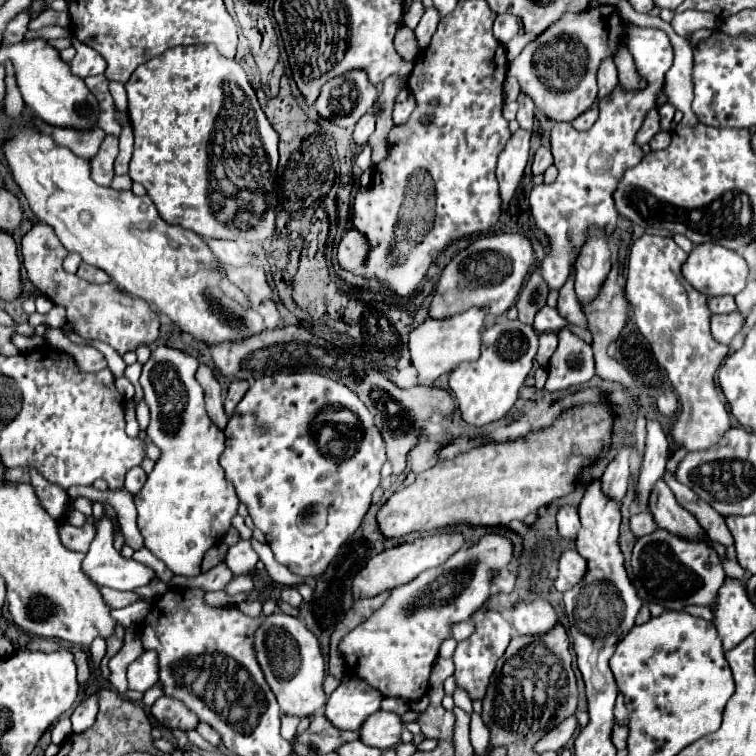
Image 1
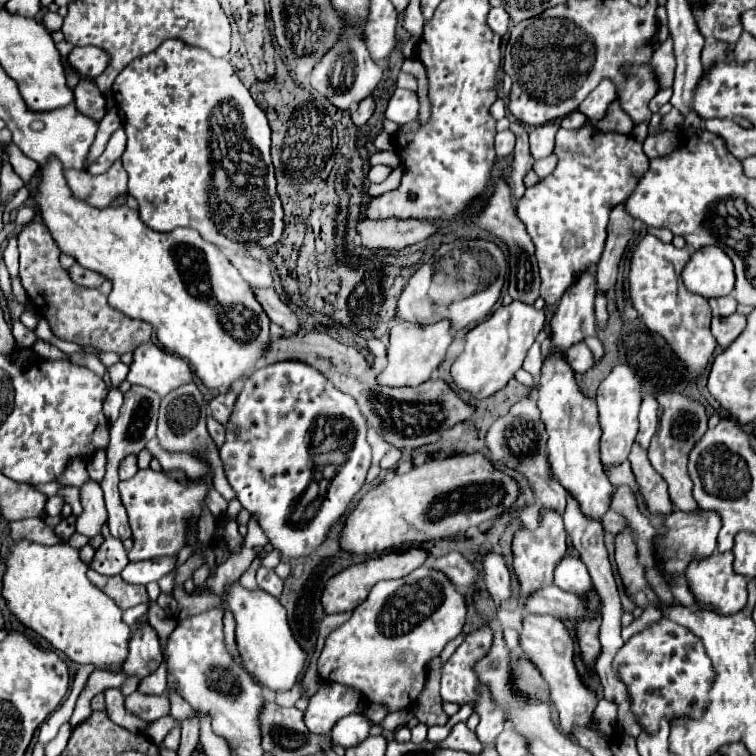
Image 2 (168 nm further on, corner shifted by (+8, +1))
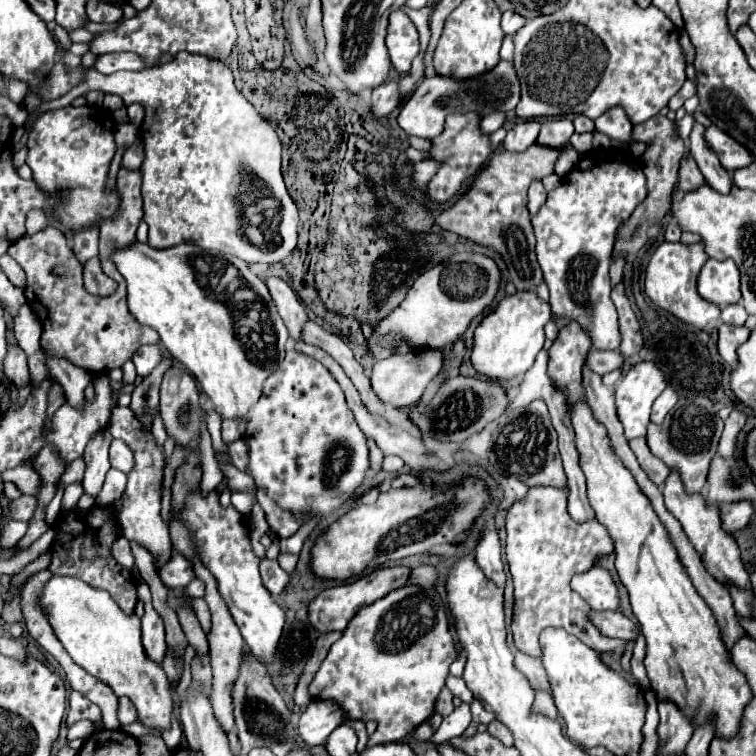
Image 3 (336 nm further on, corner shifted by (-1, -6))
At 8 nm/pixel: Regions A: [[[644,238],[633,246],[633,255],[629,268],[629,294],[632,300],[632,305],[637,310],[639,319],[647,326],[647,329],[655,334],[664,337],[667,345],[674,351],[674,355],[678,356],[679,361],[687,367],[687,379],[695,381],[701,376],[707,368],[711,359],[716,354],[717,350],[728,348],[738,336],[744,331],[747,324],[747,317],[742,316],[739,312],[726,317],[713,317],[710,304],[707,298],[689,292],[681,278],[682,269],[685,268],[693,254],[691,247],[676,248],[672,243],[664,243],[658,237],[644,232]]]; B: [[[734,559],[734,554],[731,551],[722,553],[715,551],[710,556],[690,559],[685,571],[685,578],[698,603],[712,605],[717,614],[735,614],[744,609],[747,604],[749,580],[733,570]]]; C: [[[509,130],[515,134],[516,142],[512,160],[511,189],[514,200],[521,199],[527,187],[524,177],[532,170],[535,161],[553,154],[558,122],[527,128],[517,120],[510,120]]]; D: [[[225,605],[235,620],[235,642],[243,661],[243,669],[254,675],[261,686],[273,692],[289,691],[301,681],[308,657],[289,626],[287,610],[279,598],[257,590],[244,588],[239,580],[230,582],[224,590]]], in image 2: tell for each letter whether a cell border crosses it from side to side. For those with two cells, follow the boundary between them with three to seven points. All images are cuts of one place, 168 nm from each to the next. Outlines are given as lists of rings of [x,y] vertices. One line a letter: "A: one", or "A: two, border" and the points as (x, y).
A: two, border (712, 316), (710, 318), (710, 330), (718, 349)
B: one
C: two, border (528, 128), (528, 148), (535, 160)
D: one

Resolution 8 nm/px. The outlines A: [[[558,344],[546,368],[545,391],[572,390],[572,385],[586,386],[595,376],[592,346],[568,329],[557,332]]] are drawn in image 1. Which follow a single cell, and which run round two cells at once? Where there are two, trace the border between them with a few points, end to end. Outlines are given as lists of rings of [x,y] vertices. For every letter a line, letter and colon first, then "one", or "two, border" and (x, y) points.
A: one

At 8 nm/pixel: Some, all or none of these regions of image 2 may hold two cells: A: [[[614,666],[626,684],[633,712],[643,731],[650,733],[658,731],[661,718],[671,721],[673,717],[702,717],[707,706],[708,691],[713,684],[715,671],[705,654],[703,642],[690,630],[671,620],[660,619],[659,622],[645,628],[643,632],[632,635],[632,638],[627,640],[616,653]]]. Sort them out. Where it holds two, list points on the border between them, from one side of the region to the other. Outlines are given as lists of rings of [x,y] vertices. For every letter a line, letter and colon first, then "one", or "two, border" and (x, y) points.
A: one

